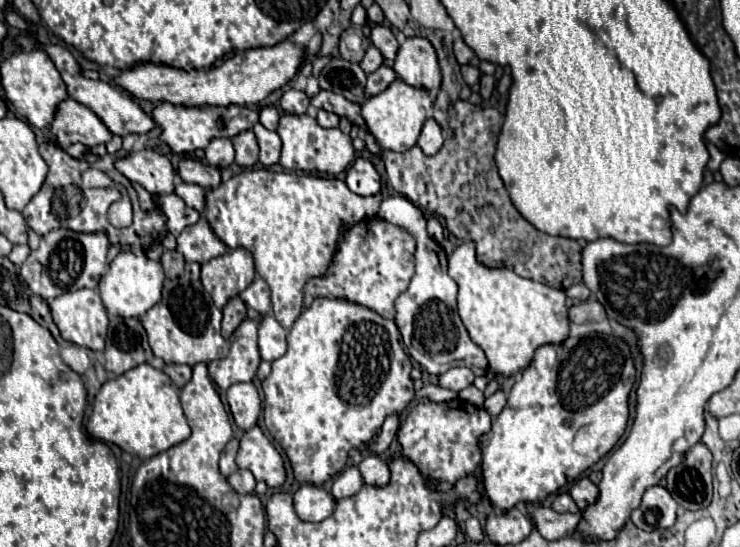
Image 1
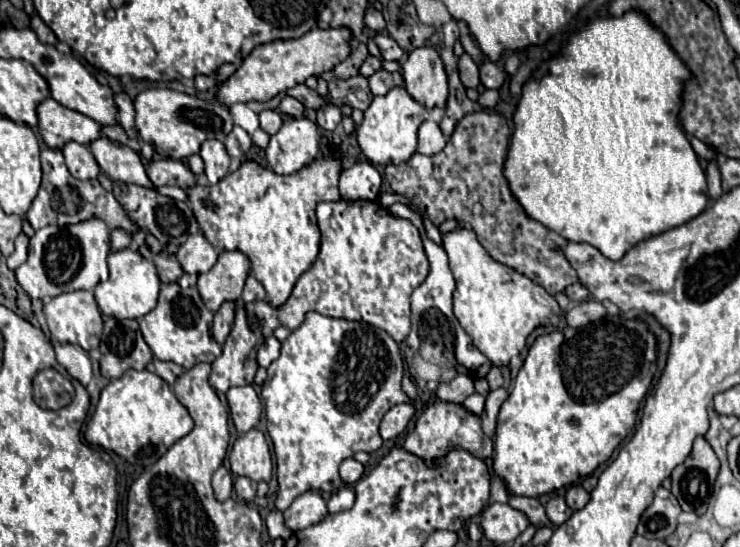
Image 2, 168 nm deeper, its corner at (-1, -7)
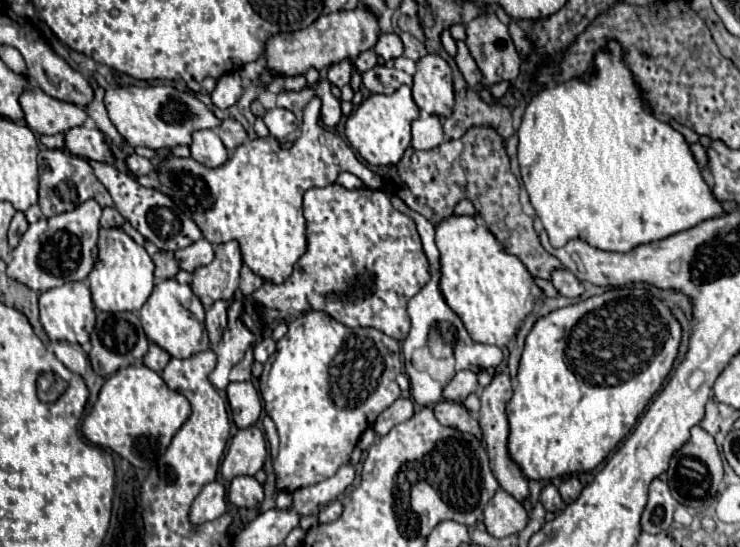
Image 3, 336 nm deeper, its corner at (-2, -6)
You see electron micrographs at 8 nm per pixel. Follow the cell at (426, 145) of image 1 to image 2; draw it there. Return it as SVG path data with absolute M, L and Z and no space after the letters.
M424 121L418 129L418 153L422 155L436 155L444 149L446 137L442 135L436 121Z

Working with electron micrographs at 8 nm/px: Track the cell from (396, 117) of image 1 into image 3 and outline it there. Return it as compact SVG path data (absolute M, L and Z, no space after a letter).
M401 86L393 94L371 94L361 102L357 110L345 122L345 136L349 144L359 152L359 156L373 166L391 166L397 164L411 144L411 122L419 116L419 108L413 102L411 88Z

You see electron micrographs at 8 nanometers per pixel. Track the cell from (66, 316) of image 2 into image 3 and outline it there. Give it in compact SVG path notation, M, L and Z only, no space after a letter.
M85 280L83 282L65 282L65 286L47 290L45 294L39 296L38 306L41 324L53 342L67 340L67 342L78 342L80 345L89 342L93 326L95 326L95 312L93 312L89 284Z

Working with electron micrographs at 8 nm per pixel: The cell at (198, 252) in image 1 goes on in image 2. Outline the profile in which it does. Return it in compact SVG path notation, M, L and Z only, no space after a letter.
M196 233L196 235L190 235L180 245L176 257L186 273L198 273L200 275L200 273L206 273L208 269L214 267L218 253L202 233Z

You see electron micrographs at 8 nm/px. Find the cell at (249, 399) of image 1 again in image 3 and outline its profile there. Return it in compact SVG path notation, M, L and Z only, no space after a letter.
M231 382L227 386L227 400L237 428L247 428L259 420L261 400L251 382Z

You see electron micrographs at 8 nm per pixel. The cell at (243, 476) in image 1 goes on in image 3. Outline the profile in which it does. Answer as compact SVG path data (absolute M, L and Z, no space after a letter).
M237 476L231 480L227 500L237 508L257 508L263 502L263 486L253 476Z

